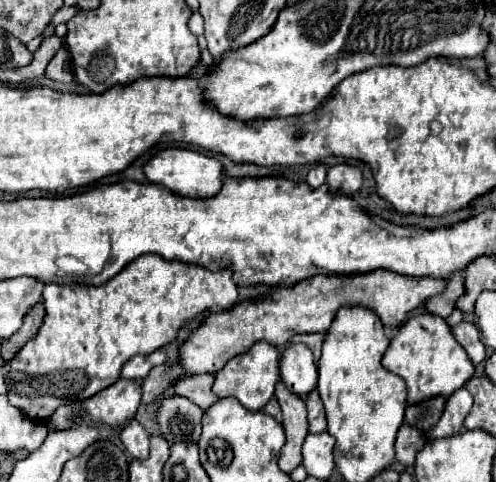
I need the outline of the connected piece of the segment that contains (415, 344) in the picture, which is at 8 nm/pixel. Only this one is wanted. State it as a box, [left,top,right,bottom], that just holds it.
[382,314,474,404]

